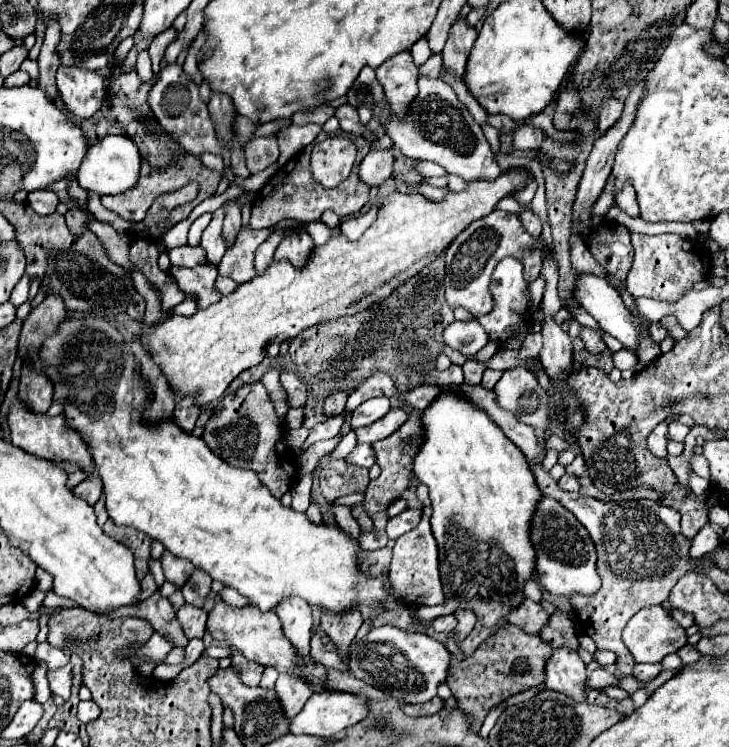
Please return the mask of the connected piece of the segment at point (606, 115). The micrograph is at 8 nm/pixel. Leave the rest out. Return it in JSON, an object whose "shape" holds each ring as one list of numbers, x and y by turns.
{"shape":[[609,97,607,101,603,101,601,105,601,113,599,113,599,131,605,133,613,123,619,121,623,113,623,103,615,101,615,97]]}

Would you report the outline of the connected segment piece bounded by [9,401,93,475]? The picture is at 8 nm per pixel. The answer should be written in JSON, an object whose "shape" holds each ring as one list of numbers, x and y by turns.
{"shape":[[17,401,9,413,9,429,11,429,11,441,15,447,19,447,35,457,47,459,47,461,57,461,57,463,59,461,73,461,81,469,87,469,87,475,93,473,93,461,91,461,89,447,83,443,79,433,67,429,63,415,47,417,47,415,31,413,21,401]]}

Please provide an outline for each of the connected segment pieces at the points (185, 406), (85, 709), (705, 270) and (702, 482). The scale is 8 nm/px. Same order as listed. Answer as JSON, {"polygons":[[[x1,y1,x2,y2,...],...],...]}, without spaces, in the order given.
{"polygons":[[[191,397,179,399,177,407,175,407,175,423,185,431,193,431,199,413,201,413,201,405,195,405,195,401,191,401]],[[81,701,81,703,79,703,79,713,77,713,77,717,79,717,81,723,87,725,89,721,95,721,95,719,99,717,99,713,101,713,101,709,97,707,95,701]],[[631,233,633,249,635,249,635,261,627,277,627,291,633,297,651,297,659,301,677,301,681,295,687,293,687,289,707,279,711,269,711,253,709,249,699,241,689,241,679,235,637,235]],[[689,473,689,487,691,487,691,491,695,495,703,495,709,489,709,483,711,483,709,479,703,479,703,477,695,475,695,473]]]}

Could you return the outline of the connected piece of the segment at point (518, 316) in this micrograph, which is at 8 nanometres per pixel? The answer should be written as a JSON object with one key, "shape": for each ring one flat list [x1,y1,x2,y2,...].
{"shape":[[505,257,499,261,499,265,493,271,491,279,491,293,495,299,495,307,489,315,477,317,477,321,487,329,493,343,503,343,509,337,513,337,513,329,521,327,525,329,529,323,529,293,525,291,525,279,523,279,523,263,515,257]]}

